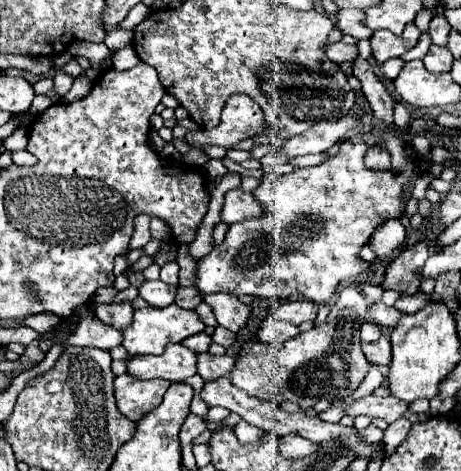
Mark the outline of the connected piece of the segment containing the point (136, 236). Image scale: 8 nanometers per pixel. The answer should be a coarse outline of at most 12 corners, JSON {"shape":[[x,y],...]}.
{"shape":[[137,216],[129,250],[143,248],[151,240],[149,216]]}

